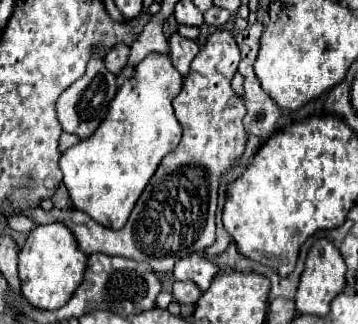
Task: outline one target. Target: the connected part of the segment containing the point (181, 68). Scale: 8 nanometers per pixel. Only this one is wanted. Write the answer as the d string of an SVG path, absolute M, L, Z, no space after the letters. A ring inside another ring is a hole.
M173 33L173 35L171 35L169 45L171 45L169 57L171 57L171 61L173 61L173 67L185 77L185 75L189 73L191 61L193 61L195 55L199 53L199 45L197 45L193 39L181 37L179 33Z

